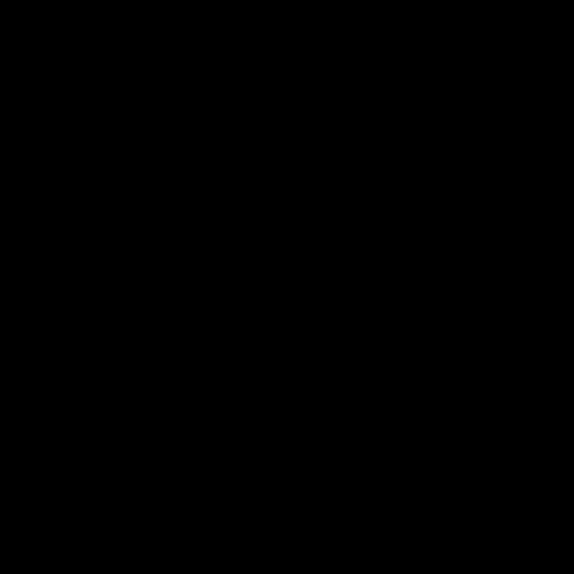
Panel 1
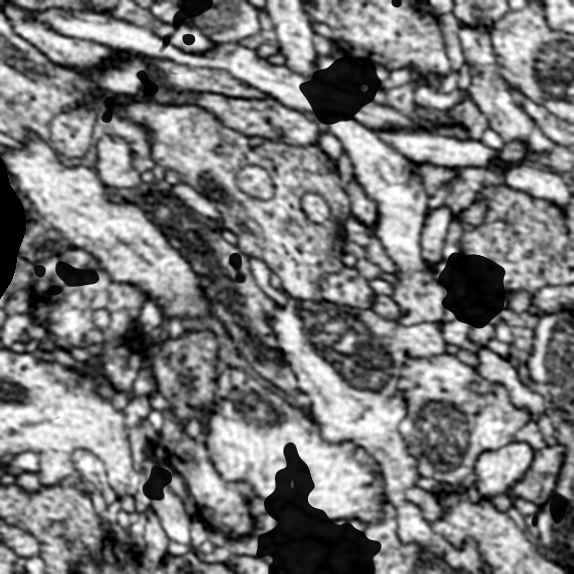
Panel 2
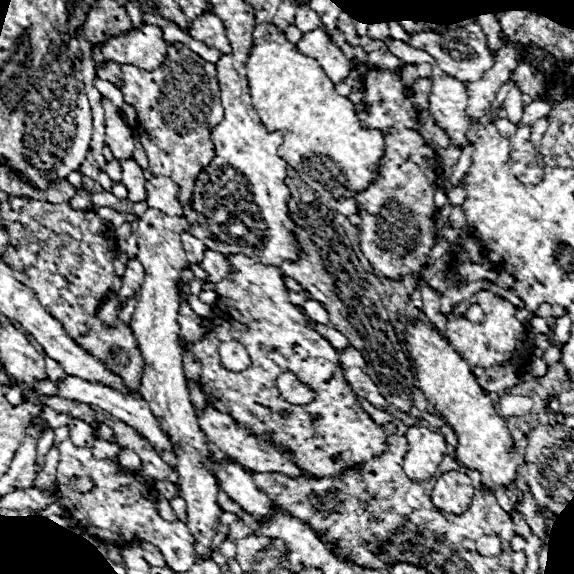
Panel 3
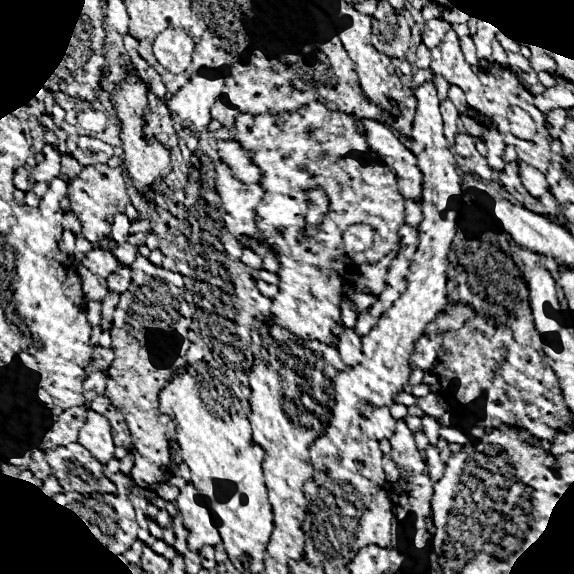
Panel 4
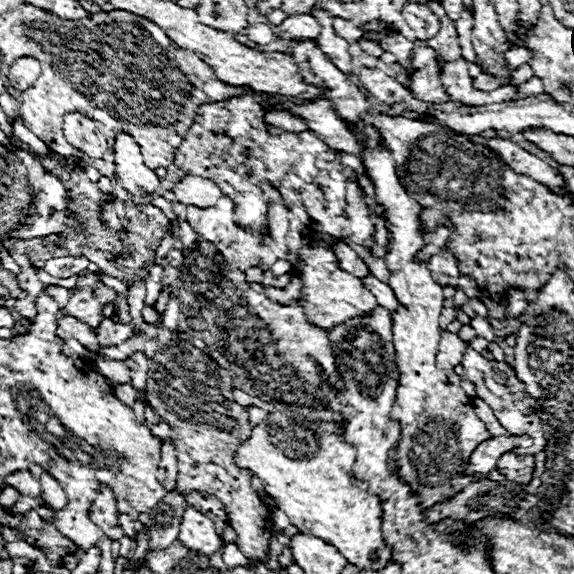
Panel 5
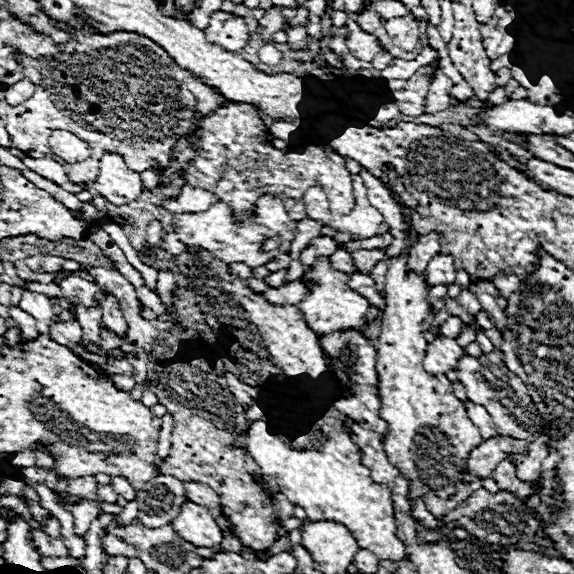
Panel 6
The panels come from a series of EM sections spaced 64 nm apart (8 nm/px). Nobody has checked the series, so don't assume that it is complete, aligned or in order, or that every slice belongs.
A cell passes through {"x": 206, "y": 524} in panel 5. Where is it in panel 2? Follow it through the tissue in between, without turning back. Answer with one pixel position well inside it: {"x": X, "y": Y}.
{"x": 172, "y": 513}

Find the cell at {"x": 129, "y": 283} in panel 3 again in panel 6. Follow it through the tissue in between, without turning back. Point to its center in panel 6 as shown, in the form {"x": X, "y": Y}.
{"x": 441, "y": 269}

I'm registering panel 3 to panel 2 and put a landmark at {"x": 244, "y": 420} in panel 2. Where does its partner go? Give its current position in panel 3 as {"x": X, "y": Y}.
{"x": 349, "y": 173}

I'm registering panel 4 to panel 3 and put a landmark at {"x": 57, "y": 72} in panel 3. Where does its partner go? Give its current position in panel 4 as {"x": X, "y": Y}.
{"x": 460, "y": 546}

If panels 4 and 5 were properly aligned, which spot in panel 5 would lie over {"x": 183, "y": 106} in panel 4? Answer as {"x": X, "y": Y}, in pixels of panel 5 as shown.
{"x": 125, "y": 176}

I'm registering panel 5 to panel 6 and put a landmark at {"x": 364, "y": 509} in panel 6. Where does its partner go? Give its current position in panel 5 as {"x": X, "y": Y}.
{"x": 354, "y": 526}

